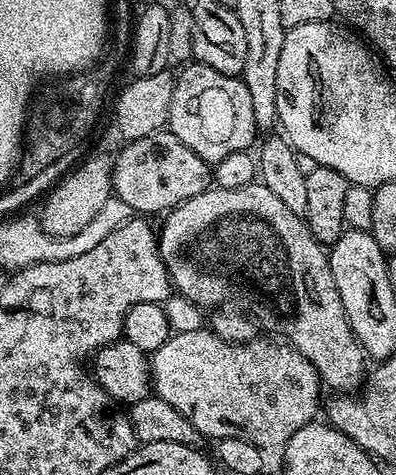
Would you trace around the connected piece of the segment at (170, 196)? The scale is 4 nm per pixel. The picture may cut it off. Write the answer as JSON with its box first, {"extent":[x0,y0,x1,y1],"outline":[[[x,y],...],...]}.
{"extent":[113,129,214,215],"outline":[[[168,129],[157,130],[151,136],[143,136],[134,142],[126,141],[124,145],[113,158],[113,192],[115,197],[123,200],[123,204],[127,204],[138,215],[164,215],[179,204],[191,200],[191,196],[199,196],[214,185],[211,163],[203,160],[203,156],[195,156],[195,152],[191,152],[191,148],[187,148],[187,144],[183,144],[179,136],[169,133]]]}

